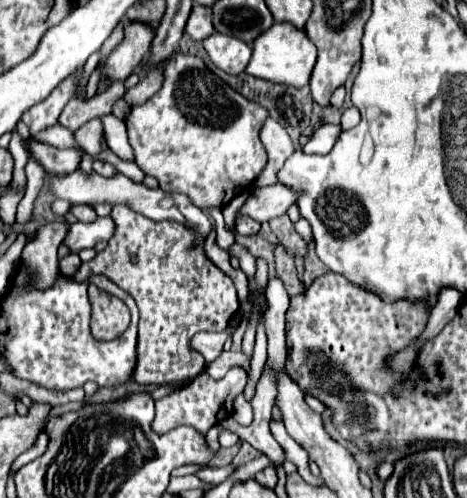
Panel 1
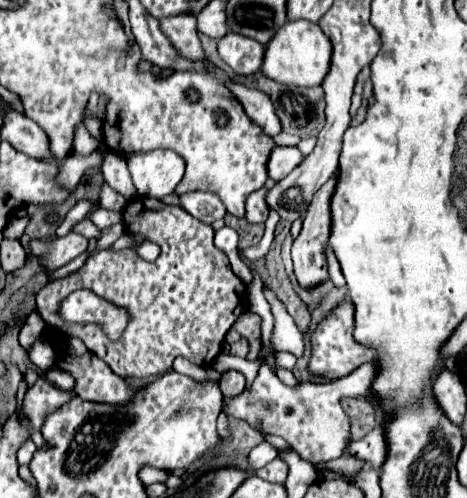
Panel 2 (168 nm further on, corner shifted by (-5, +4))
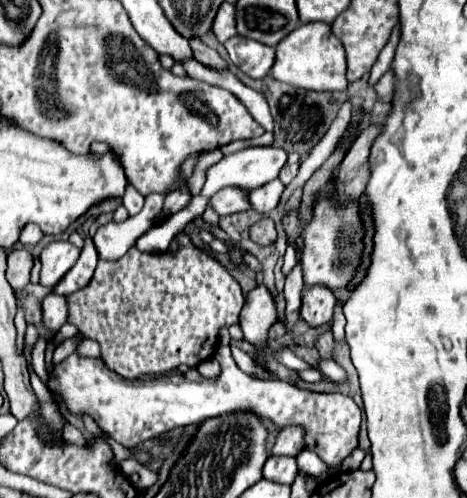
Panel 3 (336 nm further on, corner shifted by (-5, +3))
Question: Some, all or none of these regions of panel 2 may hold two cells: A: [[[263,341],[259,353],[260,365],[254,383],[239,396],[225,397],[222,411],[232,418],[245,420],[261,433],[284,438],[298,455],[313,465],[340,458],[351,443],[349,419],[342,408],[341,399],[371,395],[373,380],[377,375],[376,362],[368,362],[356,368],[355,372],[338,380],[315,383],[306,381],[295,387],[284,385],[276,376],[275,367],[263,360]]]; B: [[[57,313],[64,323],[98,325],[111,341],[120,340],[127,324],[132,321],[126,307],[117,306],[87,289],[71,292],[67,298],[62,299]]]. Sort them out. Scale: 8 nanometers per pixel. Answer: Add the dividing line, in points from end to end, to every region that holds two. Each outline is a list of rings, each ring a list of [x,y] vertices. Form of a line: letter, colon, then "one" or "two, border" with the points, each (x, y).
A: one
B: one

